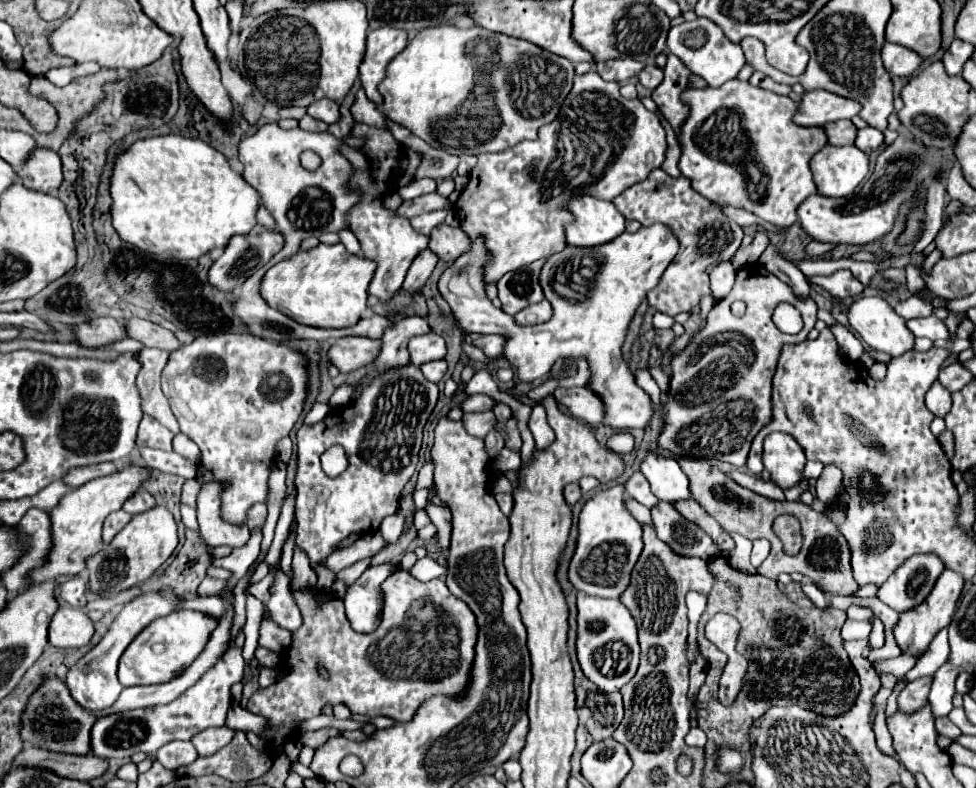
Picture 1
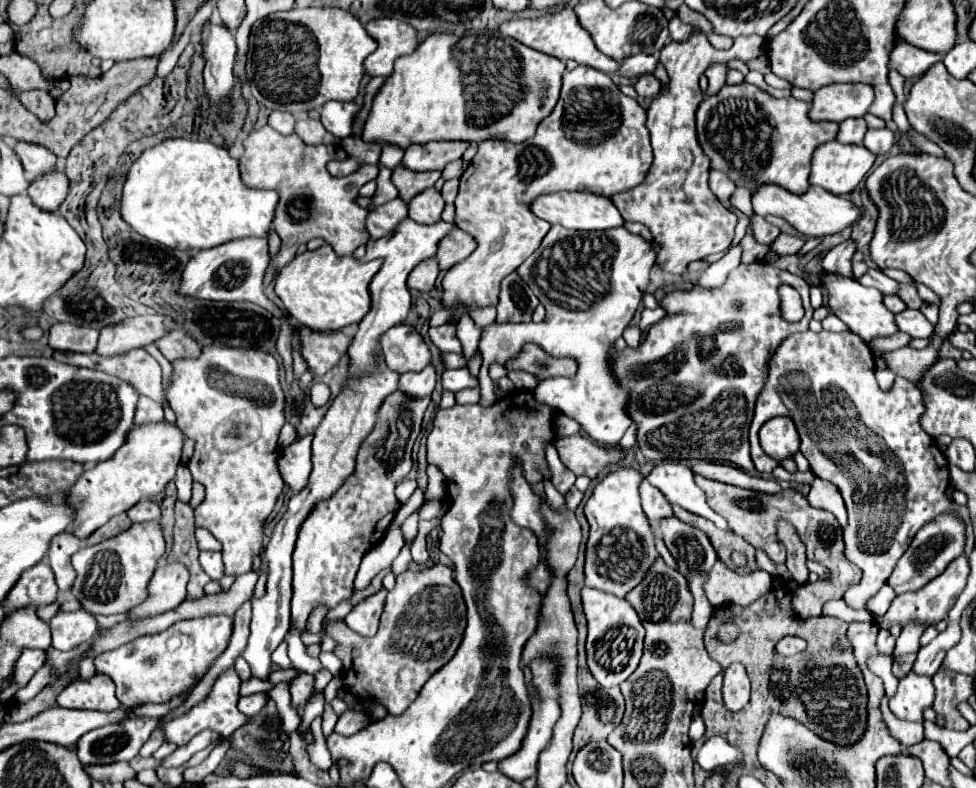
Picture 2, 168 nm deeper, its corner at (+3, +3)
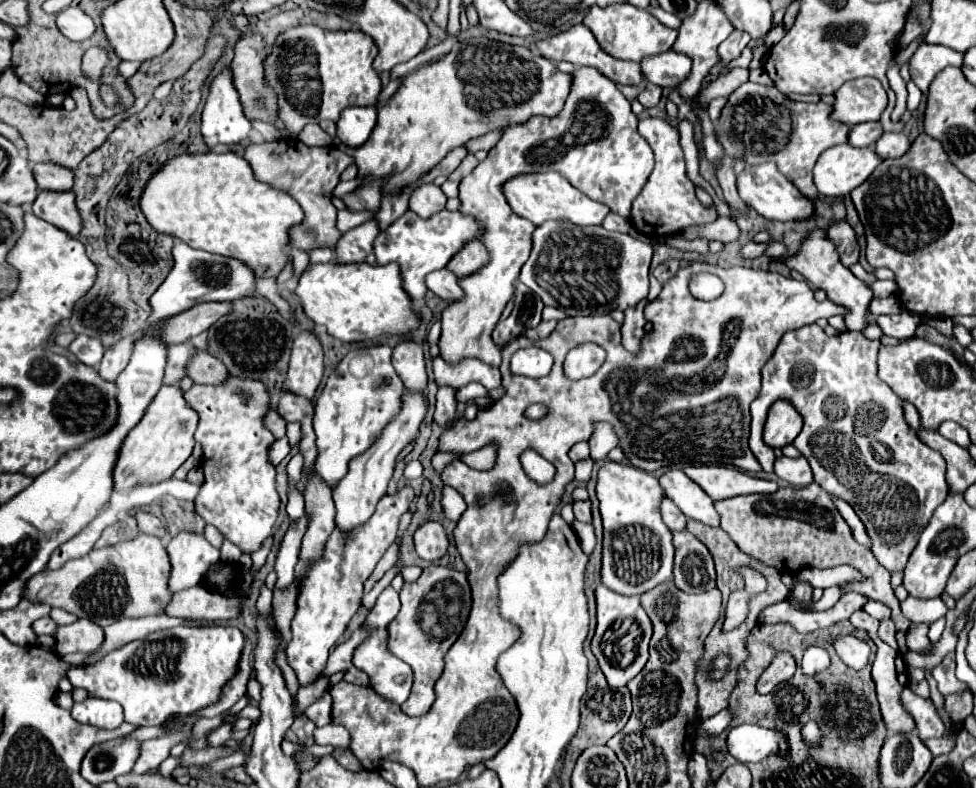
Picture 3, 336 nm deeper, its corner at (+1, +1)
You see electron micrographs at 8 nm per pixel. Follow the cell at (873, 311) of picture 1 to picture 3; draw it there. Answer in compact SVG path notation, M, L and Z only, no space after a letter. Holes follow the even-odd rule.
M811 229L811 231L807 231L805 239L801 241L799 251L795 255L787 257L783 262L789 269L801 273L809 281L811 287L823 289L827 293L829 301L849 309L849 313L845 315L845 323L847 323L849 331L861 331L865 325L873 323L873 319L869 317L869 311L867 311L869 301L873 299L871 289L861 279L857 279L845 265L841 265L839 253L837 253L833 241L829 241L825 229Z

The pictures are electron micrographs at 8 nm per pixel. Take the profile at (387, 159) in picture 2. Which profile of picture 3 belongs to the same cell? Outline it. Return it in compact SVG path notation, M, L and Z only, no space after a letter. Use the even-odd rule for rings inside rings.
M356 177L350 181L341 181L333 191L333 196L337 198L343 197L348 192L358 188L363 182L363 179Z

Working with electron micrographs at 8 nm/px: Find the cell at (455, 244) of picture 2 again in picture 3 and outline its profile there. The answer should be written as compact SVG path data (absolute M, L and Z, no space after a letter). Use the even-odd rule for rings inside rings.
M471 241L453 257L453 261L449 261L447 269L455 273L459 279L465 279L475 271L479 271L481 267L485 267L487 261L489 261L489 251L485 249L485 245L481 241Z

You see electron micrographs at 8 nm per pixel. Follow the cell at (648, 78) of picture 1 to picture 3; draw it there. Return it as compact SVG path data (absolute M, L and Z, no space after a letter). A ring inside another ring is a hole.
M647 85L645 87L645 91L639 95L639 103L645 107L645 109L649 109L649 107L655 107L657 103L659 103L659 99L661 99L661 87L657 87L657 85Z

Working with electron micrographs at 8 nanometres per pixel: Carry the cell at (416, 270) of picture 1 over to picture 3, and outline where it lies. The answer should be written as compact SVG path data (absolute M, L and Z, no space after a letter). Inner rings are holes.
M441 269L441 271L433 271L427 275L427 287L441 297L443 301L457 301L463 297L463 289L459 287L459 279L449 271L449 269Z

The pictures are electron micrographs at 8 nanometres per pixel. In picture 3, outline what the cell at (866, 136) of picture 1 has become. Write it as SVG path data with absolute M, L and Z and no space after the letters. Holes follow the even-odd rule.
M883 133L881 141L875 143L875 151L881 159L897 159L905 155L911 147L911 141L905 133Z

